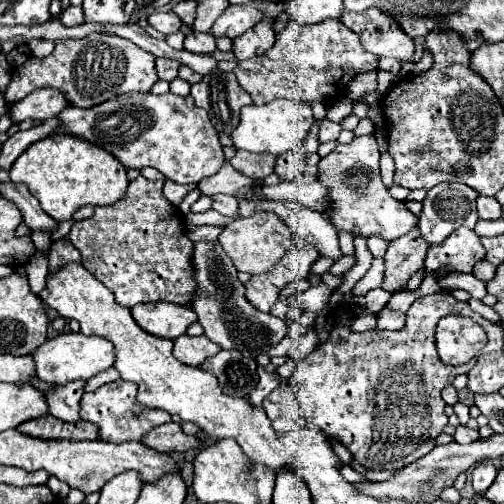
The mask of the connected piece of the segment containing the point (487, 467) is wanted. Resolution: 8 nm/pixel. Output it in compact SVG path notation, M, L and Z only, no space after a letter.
M480 461L480 465L474 465L472 469L472 487L478 493L484 493L492 481L496 479L496 467L490 461Z

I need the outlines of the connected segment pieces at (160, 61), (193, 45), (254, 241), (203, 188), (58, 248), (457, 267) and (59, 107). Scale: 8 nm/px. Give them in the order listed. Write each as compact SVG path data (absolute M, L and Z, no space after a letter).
M166 57L156 59L158 77L164 81L174 81L178 75L178 69L180 69L180 61L176 61L176 59L166 59Z
M188 33L184 49L190 53L212 53L216 49L216 41L212 33Z
M254 213L252 217L238 217L228 223L220 233L220 245L238 271L258 275L270 271L274 263L278 263L280 257L292 249L292 233L274 213Z
M224 161L224 165L220 167L220 171L218 171L218 173L214 173L212 177L206 177L204 181L200 181L200 183L198 183L198 189L200 189L200 193L202 193L202 195L218 195L218 193L234 195L238 189L248 187L248 185L252 185L252 183L258 183L258 181L252 181L252 179L244 177L242 173L236 173L236 169L232 169L232 165L230 165L228 161Z
M68 237L58 239L52 243L50 253L48 253L48 261L50 261L50 271L58 271L62 265L76 261L80 263L80 253L78 249L68 241Z
M456 229L456 233L450 233L442 245L430 247L424 271L436 279L442 279L450 273L472 273L472 267L482 261L484 255L486 249L472 229Z
M46 87L46 89L32 91L22 101L14 103L10 107L10 115L12 115L14 123L20 123L24 119L46 121L46 119L58 117L66 107L68 107L66 97L58 89Z

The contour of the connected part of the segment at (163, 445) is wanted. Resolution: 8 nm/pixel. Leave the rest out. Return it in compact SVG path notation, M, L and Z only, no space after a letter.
M166 423L142 437L142 443L158 453L170 453L170 451L190 451L200 445L200 439L194 435L186 435L178 423Z

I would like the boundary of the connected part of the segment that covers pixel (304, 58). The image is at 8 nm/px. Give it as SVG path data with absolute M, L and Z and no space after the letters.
M288 21L286 27L276 33L274 47L260 57L240 61L234 75L256 105L270 103L278 97L324 103L334 97L334 93L343 93L338 87L347 87L356 75L374 69L378 69L378 57L368 53L356 33L342 25L342 21L322 21L316 25L296 25L296 21Z

